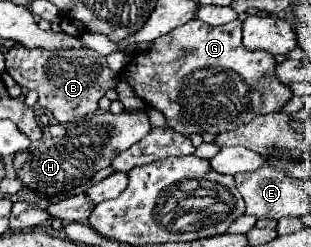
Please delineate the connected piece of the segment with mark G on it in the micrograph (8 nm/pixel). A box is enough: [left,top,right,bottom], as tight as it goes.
[122,20,294,136]

